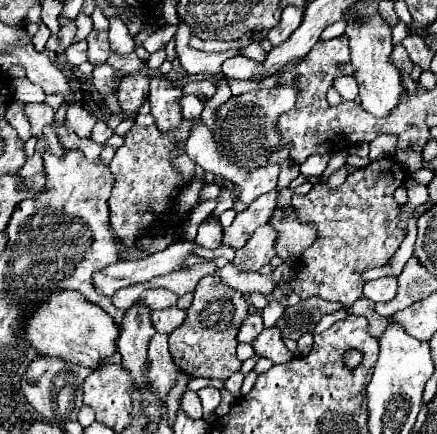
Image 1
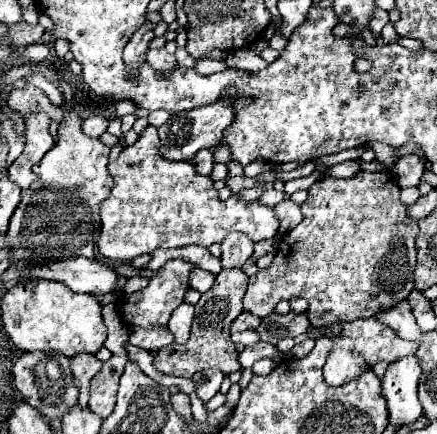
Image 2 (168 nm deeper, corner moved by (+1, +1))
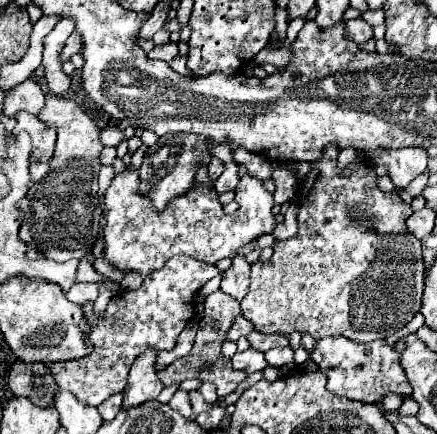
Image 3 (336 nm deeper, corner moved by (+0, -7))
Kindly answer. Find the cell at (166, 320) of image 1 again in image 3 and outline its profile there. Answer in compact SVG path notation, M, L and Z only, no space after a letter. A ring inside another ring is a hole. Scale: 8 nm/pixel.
M147 352L139 356L139 360L135 360L129 372L127 388L123 390L121 408L135 408L147 400L155 400L161 394L163 384L155 374L153 362L155 362L155 352Z

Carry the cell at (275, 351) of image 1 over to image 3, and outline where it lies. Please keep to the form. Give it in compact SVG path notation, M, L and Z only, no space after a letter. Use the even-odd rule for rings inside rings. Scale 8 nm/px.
M247 348L245 352L237 352L237 354L231 358L231 364L233 364L235 370L243 370L243 372L247 372L247 374L265 370L265 366L267 366L263 354L261 354L261 352L255 352L253 348Z

